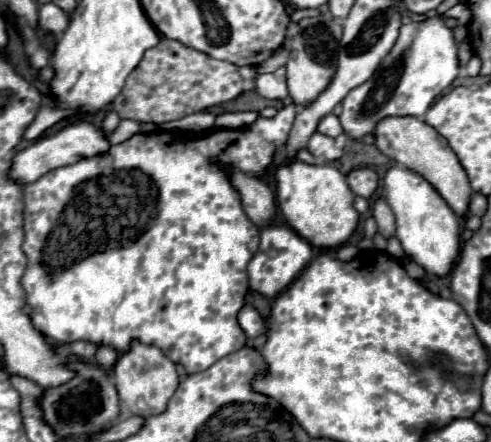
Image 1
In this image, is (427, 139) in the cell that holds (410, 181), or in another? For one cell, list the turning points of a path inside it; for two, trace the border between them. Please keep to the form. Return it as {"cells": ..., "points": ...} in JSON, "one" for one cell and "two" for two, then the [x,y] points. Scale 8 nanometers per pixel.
{"cells":"two","points":[[391,164],[402,165],[402,167],[410,168],[421,174],[441,194],[443,200],[453,209],[453,212],[462,219]]}

